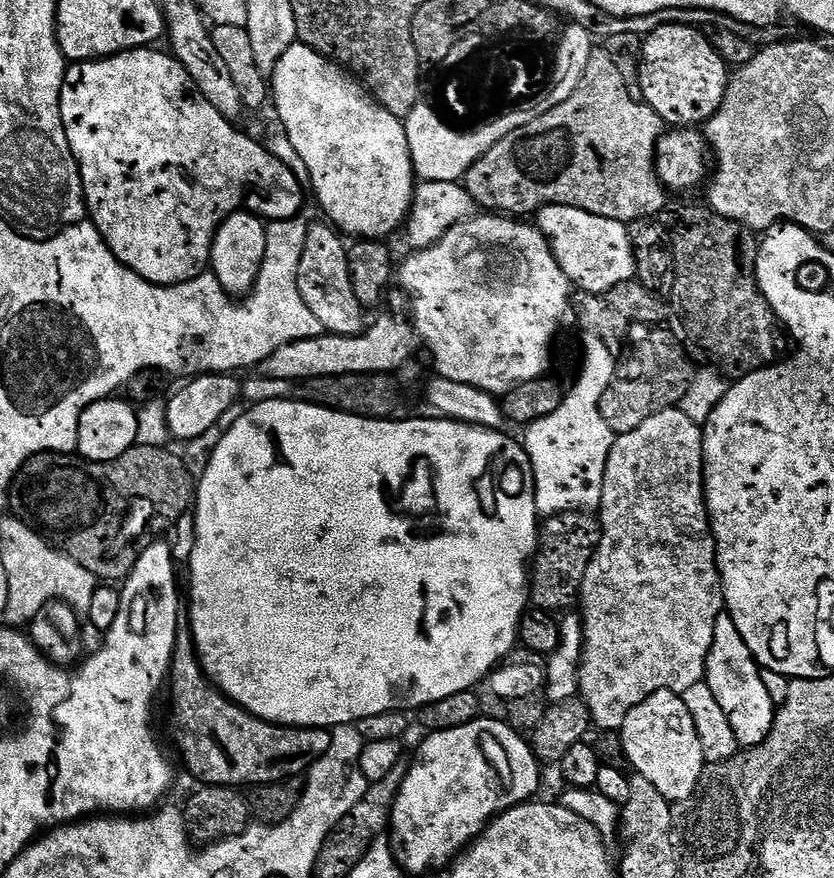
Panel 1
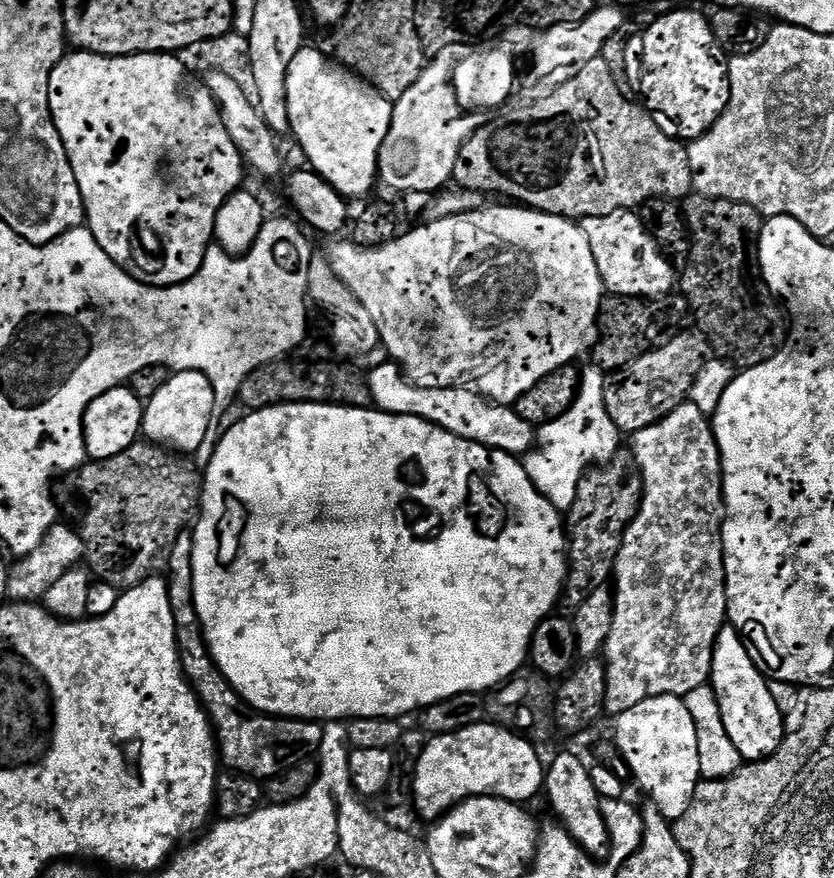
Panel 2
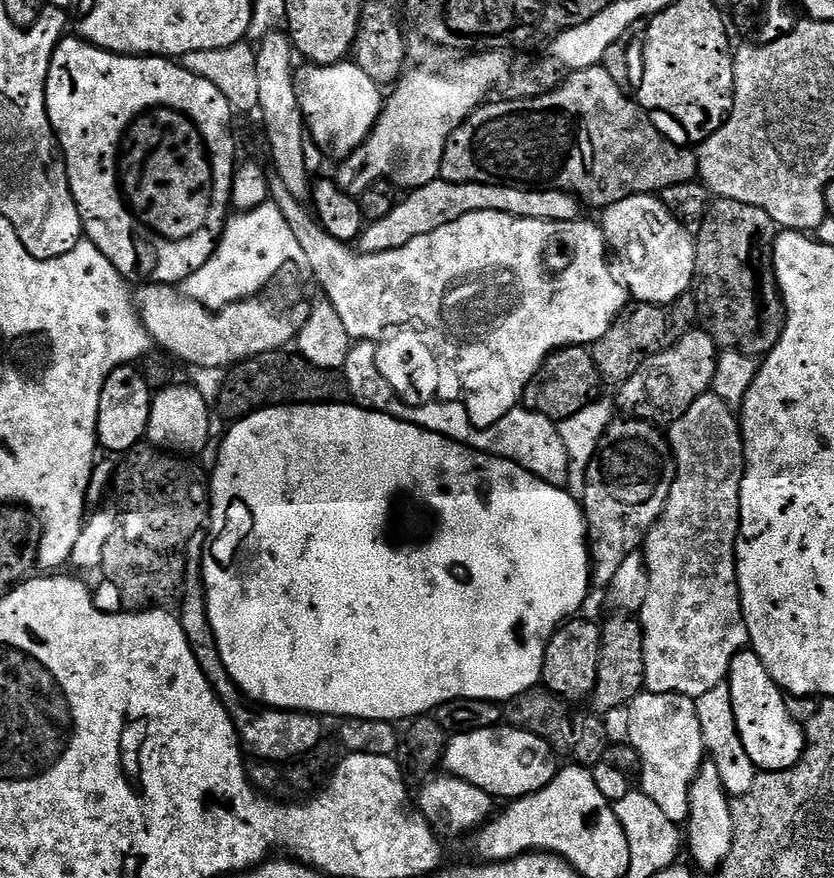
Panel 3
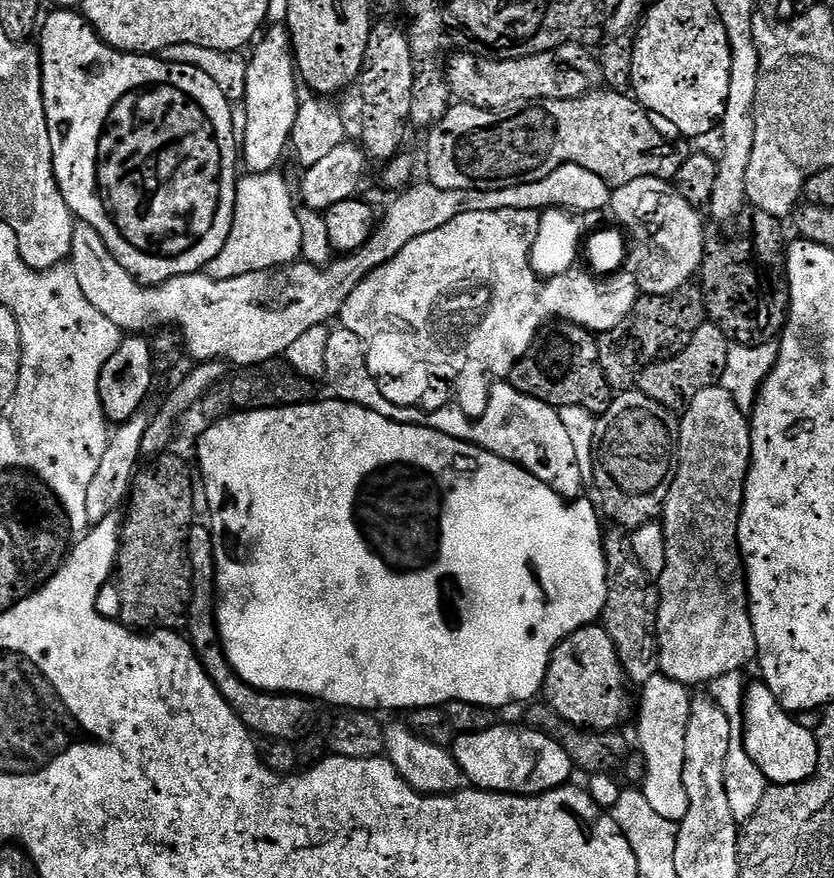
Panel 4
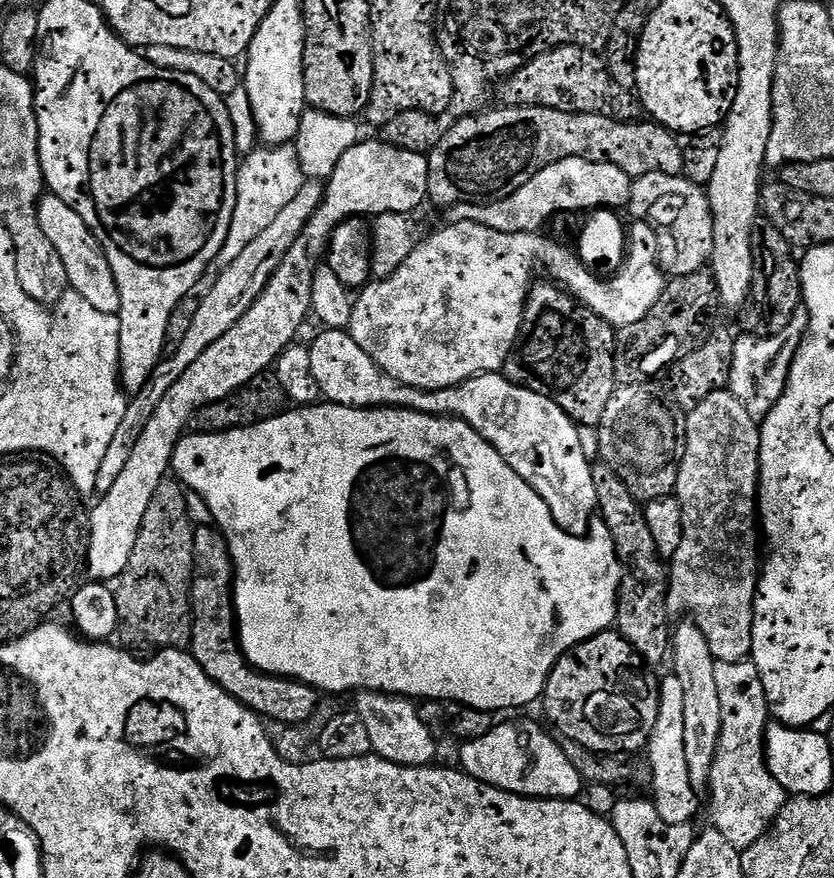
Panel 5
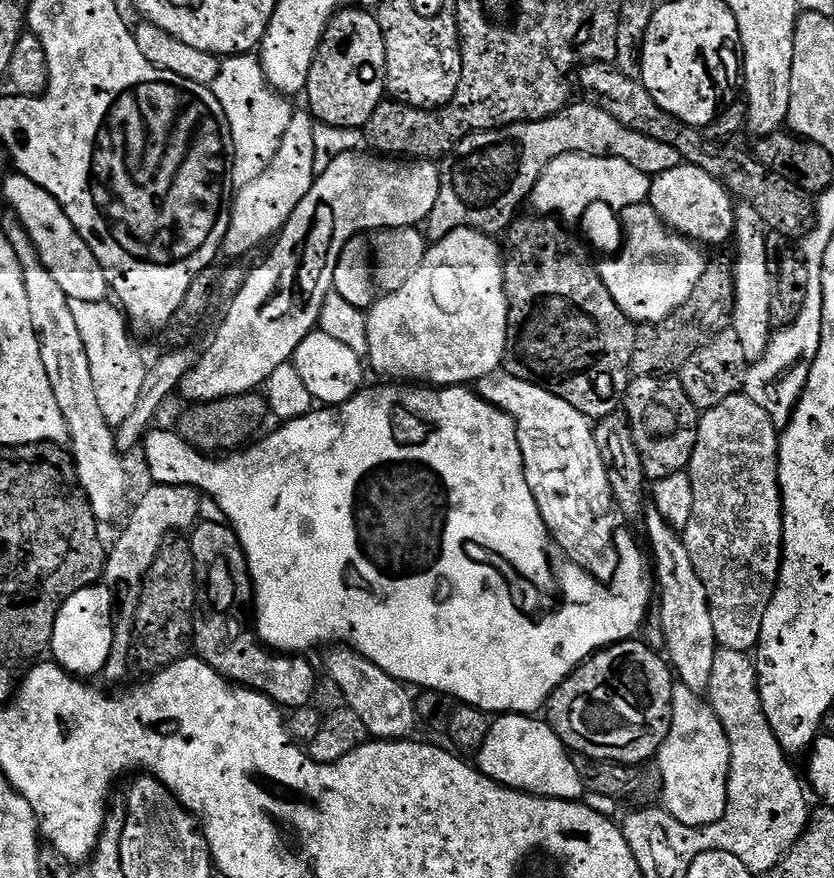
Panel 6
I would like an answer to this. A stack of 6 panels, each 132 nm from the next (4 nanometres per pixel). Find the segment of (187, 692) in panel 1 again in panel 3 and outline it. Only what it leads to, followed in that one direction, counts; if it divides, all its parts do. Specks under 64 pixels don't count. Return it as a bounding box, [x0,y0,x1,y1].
[178,599,325,765]

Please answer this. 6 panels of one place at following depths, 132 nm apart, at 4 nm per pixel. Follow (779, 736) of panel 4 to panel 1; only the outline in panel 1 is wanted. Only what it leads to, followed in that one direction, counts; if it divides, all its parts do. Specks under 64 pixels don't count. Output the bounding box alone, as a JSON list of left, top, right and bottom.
[706,614,774,749]

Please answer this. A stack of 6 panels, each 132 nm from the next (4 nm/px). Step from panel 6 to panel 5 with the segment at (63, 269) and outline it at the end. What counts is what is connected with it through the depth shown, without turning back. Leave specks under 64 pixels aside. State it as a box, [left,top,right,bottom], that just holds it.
[40,194,120,315]

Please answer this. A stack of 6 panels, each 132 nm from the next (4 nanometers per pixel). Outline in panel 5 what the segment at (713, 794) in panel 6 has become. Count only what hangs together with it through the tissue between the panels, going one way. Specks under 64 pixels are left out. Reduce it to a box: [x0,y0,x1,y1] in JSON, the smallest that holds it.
[646,674,698,825]

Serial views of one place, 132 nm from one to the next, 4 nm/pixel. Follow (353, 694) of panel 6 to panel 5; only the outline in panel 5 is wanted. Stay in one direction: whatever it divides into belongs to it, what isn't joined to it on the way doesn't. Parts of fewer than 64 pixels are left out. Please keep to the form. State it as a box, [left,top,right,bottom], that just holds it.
[354,692,437,768]

